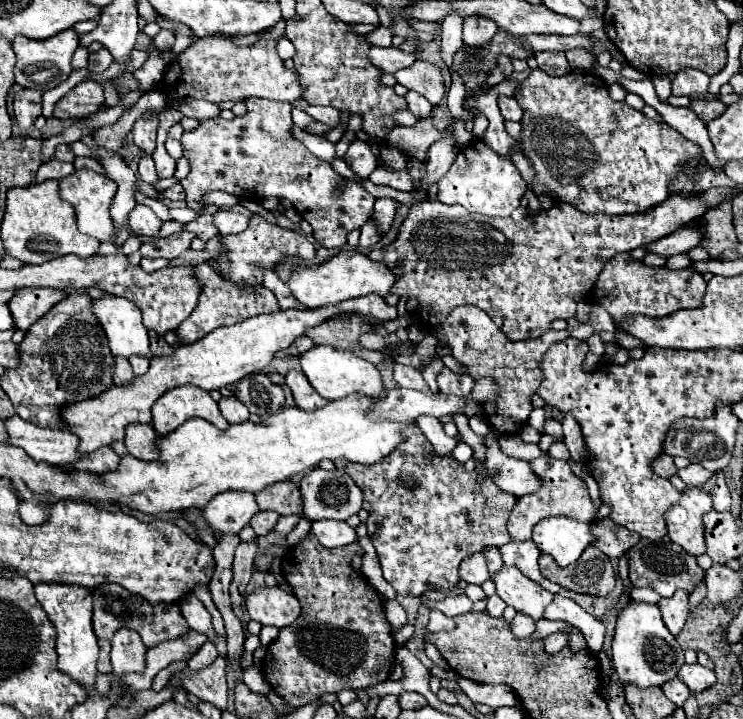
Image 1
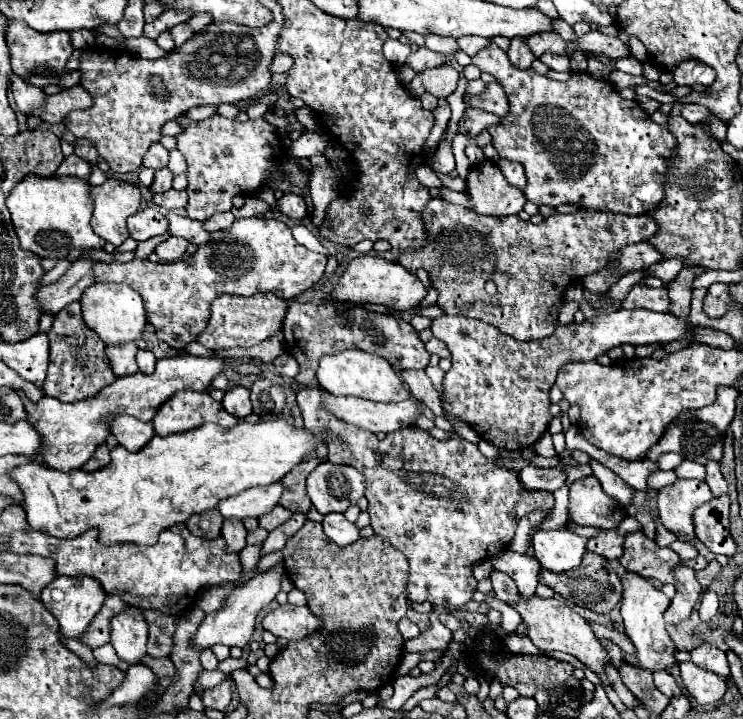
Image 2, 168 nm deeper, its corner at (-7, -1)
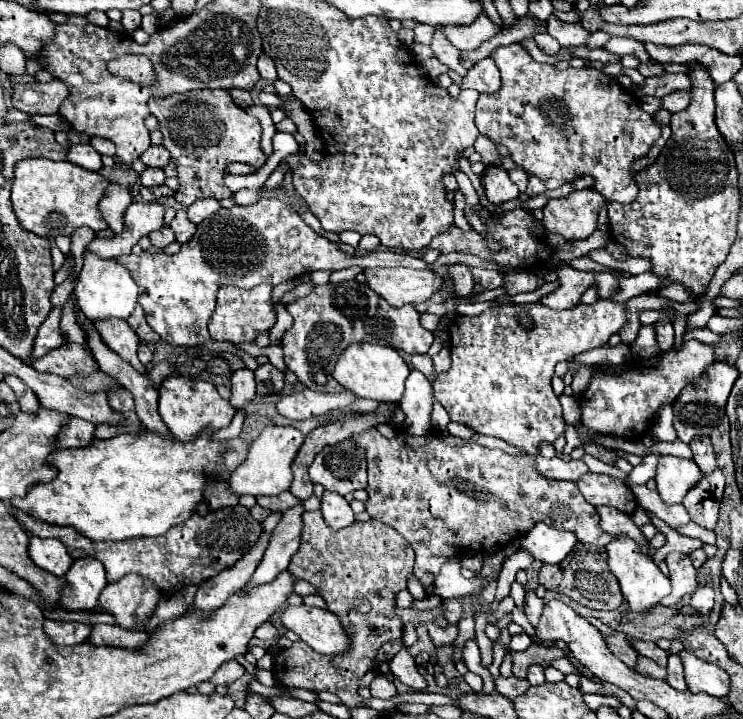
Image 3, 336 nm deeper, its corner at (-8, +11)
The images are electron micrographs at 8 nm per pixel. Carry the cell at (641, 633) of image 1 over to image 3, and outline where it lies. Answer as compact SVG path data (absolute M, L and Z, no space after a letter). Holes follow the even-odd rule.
M621 534L621 536L615 536L607 546L607 564L609 564L609 570L615 574L615 578L619 580L619 586L621 586L621 592L625 596L625 600L629 602L629 608L633 612L647 612L651 606L659 604L659 600L663 596L669 596L671 592L671 582L669 578L659 570L659 566L653 562L653 556L649 552L643 552L641 546L629 538L627 534Z

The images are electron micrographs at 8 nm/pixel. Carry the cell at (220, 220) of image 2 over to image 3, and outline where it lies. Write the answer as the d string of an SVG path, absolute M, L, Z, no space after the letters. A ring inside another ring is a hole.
M209 198L209 200L197 200L193 202L189 208L187 208L187 214L189 214L189 222L193 224L199 224L201 220L205 220L207 216L211 216L213 212L217 212L221 206L217 200Z

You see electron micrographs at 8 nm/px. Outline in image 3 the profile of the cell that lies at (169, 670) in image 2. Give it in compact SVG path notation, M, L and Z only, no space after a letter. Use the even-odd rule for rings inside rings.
M95 624L91 628L91 634L87 642L93 646L121 646L121 648L141 648L145 644L147 632L143 630L127 630L121 626L109 626L109 624Z

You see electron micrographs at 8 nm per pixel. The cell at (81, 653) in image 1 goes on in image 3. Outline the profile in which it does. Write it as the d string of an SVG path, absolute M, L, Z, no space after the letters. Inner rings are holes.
M93 556L77 558L65 578L67 586L63 590L61 606L67 610L93 610L107 584L103 564Z

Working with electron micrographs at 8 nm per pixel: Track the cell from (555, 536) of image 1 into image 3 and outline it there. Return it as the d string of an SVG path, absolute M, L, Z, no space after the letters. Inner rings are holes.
M537 522L517 544L517 550L529 552L535 560L545 564L561 564L563 558L573 550L577 538L573 532L549 528L543 522Z

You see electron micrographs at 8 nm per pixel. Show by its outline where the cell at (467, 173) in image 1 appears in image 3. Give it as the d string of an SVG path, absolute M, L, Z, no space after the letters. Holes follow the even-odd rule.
M499 166L487 168L487 172L483 174L483 186L485 186L485 192L487 192L487 200L495 206L519 196L517 184L513 184L509 180L509 172L499 168Z

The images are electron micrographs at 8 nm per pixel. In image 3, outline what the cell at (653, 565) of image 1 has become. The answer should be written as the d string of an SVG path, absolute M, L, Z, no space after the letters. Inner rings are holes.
M597 506L595 510L599 514L599 524L601 524L601 528L605 532L609 532L611 536L615 536L615 534L629 534L631 538L635 538L639 542L641 548L649 550L649 540L641 534L641 530L633 524L633 520L627 514L619 512L619 510L611 508L611 506Z

